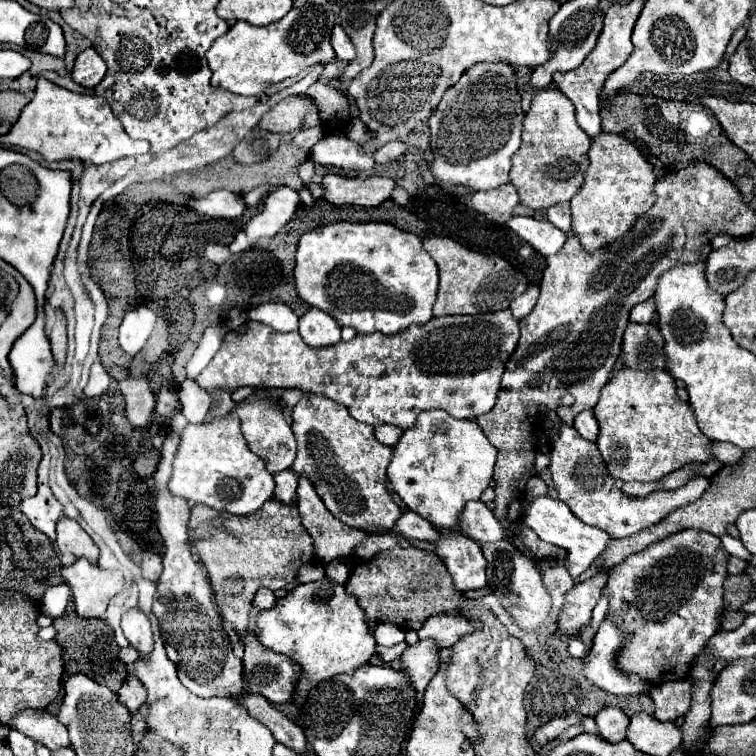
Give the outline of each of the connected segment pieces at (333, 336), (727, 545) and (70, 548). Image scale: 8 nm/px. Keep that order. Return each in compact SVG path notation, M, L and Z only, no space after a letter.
M310 308L300 318L300 336L308 346L330 346L340 342L340 326L336 320L318 308Z
M722 534L718 536L724 550L730 554L730 556L736 556L736 558L742 558L742 560L748 560L748 550L744 548L744 544L738 540L738 538L732 538L730 534Z
M62 516L56 524L56 530L58 530L56 544L62 552L70 552L76 558L86 558L88 562L98 562L98 546L80 528L80 524L76 520Z

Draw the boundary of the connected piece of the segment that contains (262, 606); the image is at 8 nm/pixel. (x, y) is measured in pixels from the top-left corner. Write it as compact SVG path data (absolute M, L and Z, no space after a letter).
M260 588L252 600L252 604L258 608L258 610L268 610L276 604L276 596L270 588Z

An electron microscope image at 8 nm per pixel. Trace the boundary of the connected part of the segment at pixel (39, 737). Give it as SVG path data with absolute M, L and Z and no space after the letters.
M26 710L24 714L18 714L12 728L44 744L50 752L70 746L66 726L46 710Z

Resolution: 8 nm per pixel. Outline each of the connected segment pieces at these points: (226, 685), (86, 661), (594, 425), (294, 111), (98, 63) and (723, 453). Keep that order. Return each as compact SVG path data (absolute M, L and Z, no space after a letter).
M170 432L164 440L162 458L154 474L156 512L158 512L156 524L158 524L158 532L162 534L166 550L164 550L164 572L158 580L158 590L154 594L152 610L160 620L160 632L166 644L166 652L168 658L176 662L180 682L190 692L202 698L210 698L210 696L236 698L240 690L244 690L242 662L234 656L228 634L224 632L206 568L196 558L190 546L190 538L188 538L190 504L184 498L172 496L166 486L172 474L172 460L176 456L178 444L180 444L180 434Z
M68 602L68 608L62 616L54 618L54 628L56 628L56 642L62 646L62 662L64 662L64 678L68 674L88 674L88 678L110 686L112 690L118 690L128 676L126 664L118 660L120 646L114 640L112 628L104 620L98 618L80 618L74 610L74 602Z
M582 410L576 418L574 418L574 428L582 434L582 438L596 442L598 438L598 420L594 416L594 410Z
M290 96L282 102L278 102L272 110L268 110L262 120L258 122L258 128L266 132L298 132L302 128L302 120L306 114L306 108L310 104L310 98L302 96Z
M88 48L78 54L74 70L72 70L74 82L86 88L94 88L100 84L104 74L106 74L106 62L100 58L100 54L94 48Z
M712 442L710 452L712 458L718 460L720 464L736 464L742 456L742 450L736 450L736 446L728 446L724 442Z

